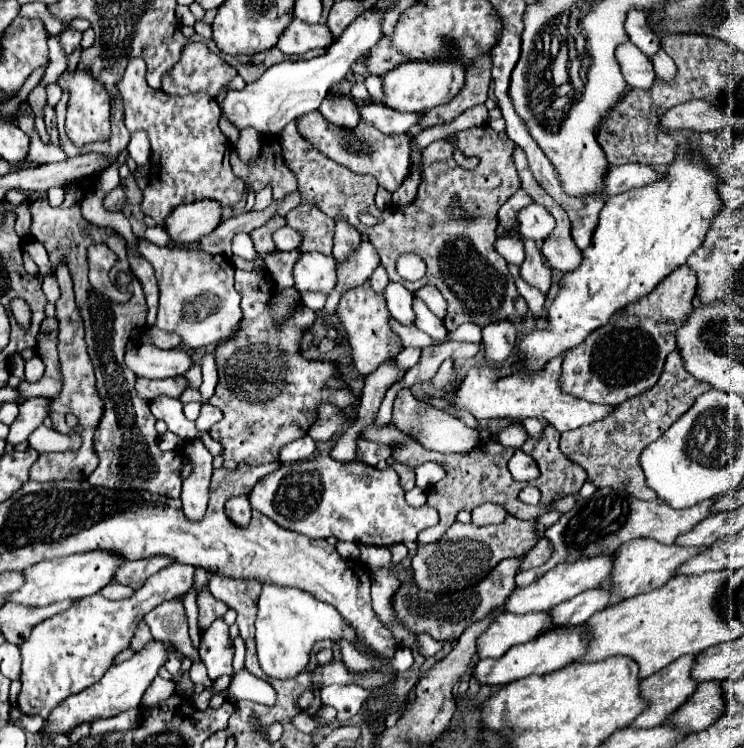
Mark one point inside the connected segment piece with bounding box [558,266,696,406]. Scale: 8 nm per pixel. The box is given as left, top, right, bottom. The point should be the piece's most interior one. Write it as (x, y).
(623, 359)

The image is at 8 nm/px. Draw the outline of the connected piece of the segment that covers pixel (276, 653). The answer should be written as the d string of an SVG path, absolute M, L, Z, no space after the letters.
M268 582L262 586L256 616L256 648L260 666L270 678L294 678L298 672L306 668L314 642L324 638L332 642L338 642L342 638L354 642L356 634L352 632L352 628L348 628L348 624L342 620L336 608L320 600L314 600L308 592Z

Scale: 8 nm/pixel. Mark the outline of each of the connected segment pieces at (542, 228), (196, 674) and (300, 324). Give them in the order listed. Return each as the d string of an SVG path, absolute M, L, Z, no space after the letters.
M530 204L518 214L518 232L524 238L534 242L546 240L546 236L554 230L554 218L540 204Z
M201 661L194 662L189 670L189 674L193 683L202 682L205 689L210 689L212 687L213 681L208 677L206 668Z
M266 268L250 272L236 270L236 290L242 296L244 320L234 340L216 346L220 382L210 398L210 404L224 412L224 418L210 428L210 436L224 446L224 466L228 470L236 468L240 462L252 466L276 462L278 450L284 444L306 436L316 420L320 402L330 402L338 408L358 406L358 400L348 388L336 390L336 394L324 388L324 382L334 376L334 364L300 356L298 344L302 332L316 320L316 314L310 308L300 304L288 320L276 324L270 310L276 282Z

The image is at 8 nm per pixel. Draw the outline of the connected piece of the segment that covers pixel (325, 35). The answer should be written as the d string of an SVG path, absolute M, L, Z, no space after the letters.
M292 18L288 28L282 32L276 48L284 54L304 54L314 48L326 48L332 42L332 34L324 24L304 24Z

